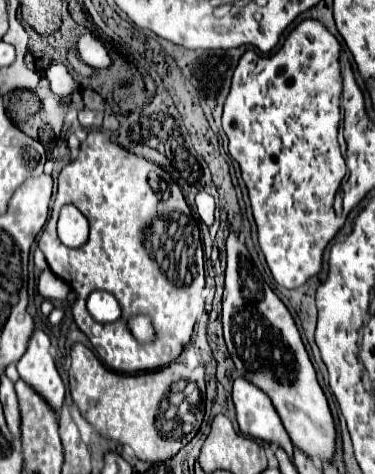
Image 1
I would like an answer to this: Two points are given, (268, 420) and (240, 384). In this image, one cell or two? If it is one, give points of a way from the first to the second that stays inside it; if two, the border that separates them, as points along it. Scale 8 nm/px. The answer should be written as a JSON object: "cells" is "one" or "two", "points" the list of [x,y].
{"cells":"one","points":[[252,396]]}

